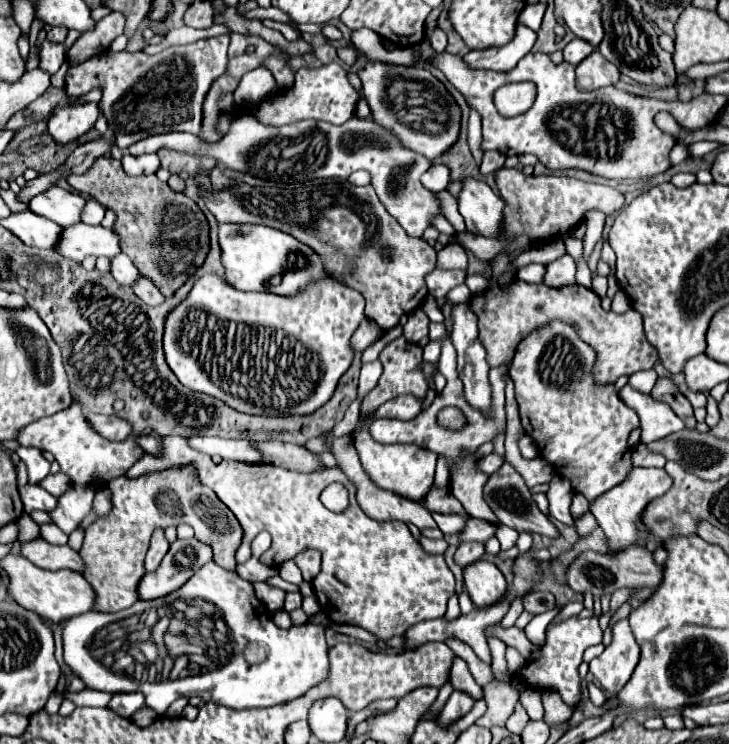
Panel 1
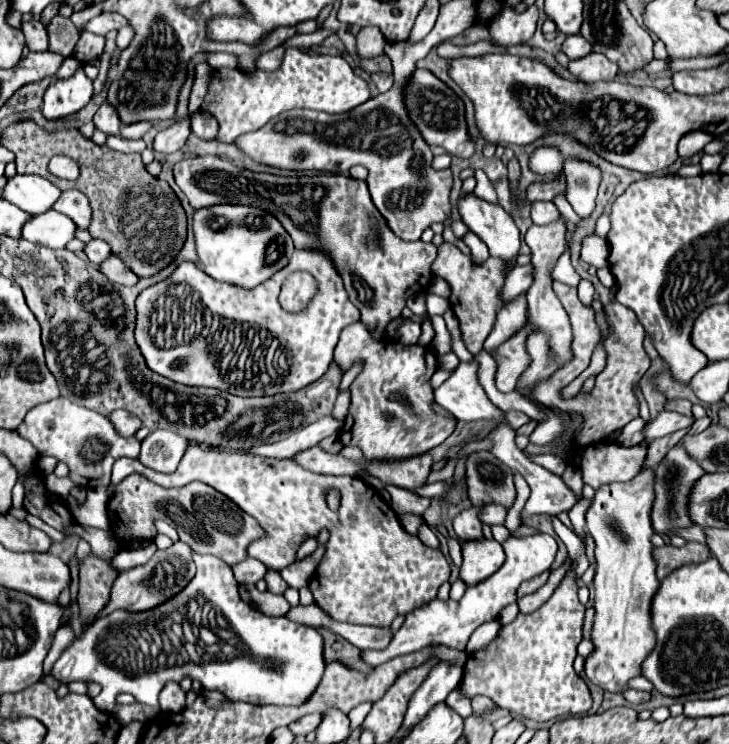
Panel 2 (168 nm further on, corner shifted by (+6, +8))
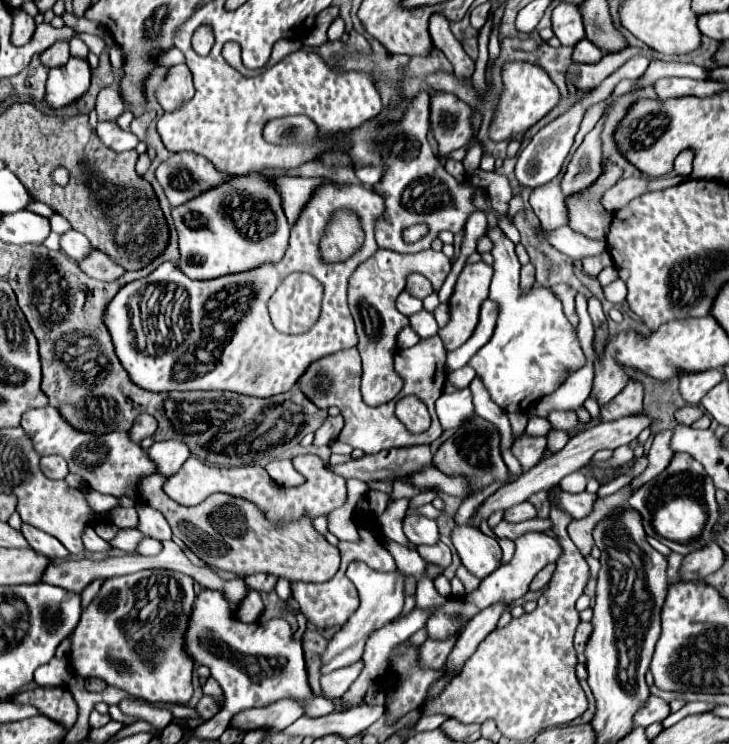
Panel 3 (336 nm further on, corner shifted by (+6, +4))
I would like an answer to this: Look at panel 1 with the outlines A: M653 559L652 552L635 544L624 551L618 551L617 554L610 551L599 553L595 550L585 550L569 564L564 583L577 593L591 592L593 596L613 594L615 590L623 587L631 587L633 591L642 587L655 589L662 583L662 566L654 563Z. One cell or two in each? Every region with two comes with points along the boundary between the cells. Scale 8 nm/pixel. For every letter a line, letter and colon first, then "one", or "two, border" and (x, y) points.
A: one

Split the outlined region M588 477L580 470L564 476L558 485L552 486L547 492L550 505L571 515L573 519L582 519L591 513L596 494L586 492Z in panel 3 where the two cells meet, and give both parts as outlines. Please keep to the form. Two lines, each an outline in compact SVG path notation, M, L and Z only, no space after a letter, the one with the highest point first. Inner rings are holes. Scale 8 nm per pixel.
M576 470L575 472L564 476L558 485L561 486L565 492L578 494L579 492L585 492L587 483L588 477L585 477L580 470Z
M559 485L552 486L547 492L547 499L550 505L554 505L558 510L571 515L573 519L582 519L591 513L595 500L598 498L596 494L589 492L579 492L572 494L565 492Z

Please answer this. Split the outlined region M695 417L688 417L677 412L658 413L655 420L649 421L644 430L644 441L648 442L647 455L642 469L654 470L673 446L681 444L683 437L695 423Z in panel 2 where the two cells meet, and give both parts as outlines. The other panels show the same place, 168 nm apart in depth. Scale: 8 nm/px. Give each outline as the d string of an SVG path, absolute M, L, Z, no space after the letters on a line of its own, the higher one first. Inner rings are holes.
M665 411L658 413L655 420L649 421L644 430L644 441L648 443L655 440L655 438L663 438L663 436L669 436L678 430L683 428L689 428L695 423L695 417L688 417L677 412Z
M689 426L689 428L683 428L683 430L678 430L669 436L655 438L655 440L648 443L648 451L642 469L654 470L657 468L658 464L660 464L667 453L669 453L668 451L673 448L673 446L681 444L683 437L687 435L690 429L691 426Z

